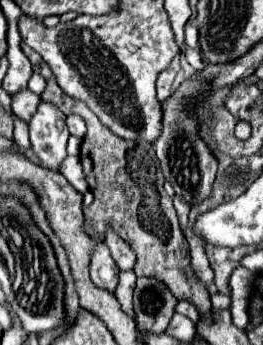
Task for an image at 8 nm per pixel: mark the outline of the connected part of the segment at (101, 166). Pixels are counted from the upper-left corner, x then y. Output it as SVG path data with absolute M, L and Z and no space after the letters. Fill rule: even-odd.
M22 44L22 50L26 58L32 62L34 72L46 78L46 90L42 92L42 100L54 104L66 116L68 114L82 116L88 126L88 132L80 146L80 158L82 158L82 168L88 188L94 194L94 202L82 208L84 220L90 220L90 224L94 224L94 228L90 228L90 238L104 240L106 228L112 228L114 232L118 232L118 236L122 236L122 240L128 240L128 244L134 246L136 276L158 278L172 290L176 298L190 300L190 304L194 304L202 316L210 318L212 312L210 294L194 278L194 272L190 268L188 242L184 238L184 232L180 230L178 216L172 206L172 198L162 188L164 176L152 144L122 140L120 136L112 134L106 126L102 126L102 122L90 112L90 108L84 102L74 100L60 90L54 74L50 72L48 64L42 60L38 52L34 52L26 44Z

